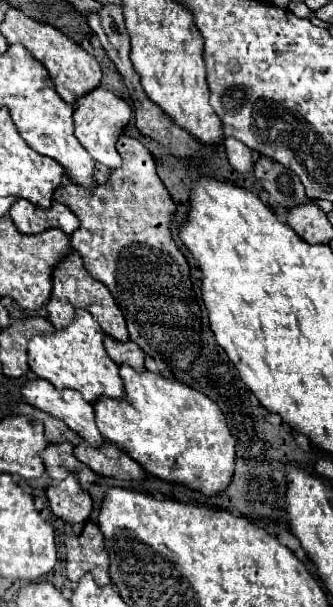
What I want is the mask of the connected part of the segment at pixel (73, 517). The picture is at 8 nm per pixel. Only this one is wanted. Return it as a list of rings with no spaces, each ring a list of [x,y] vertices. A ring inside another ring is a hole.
[[[64,479],[58,485],[50,485],[44,493],[50,501],[50,509],[54,511],[54,515],[70,523],[72,529],[80,533],[84,521],[90,517],[92,511],[92,499],[80,487],[80,483],[68,483],[68,479]]]

